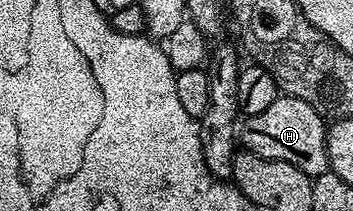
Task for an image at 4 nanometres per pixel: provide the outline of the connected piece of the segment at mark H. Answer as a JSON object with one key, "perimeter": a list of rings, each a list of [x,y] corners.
{"perimeter":[[[278,96],[275,104],[269,105],[264,112],[248,115],[240,127],[239,142],[252,154],[295,164],[295,168],[299,168],[312,179],[329,170],[326,119],[315,112],[311,104],[298,98]]]}

